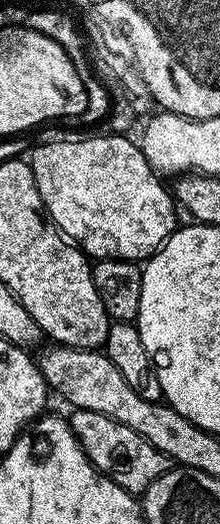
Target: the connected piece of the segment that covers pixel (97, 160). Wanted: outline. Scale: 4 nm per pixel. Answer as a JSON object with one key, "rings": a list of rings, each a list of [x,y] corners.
{"rings":[[[125,134],[119,136],[89,136],[86,140],[53,140],[50,144],[41,144],[31,155],[35,182],[39,186],[39,194],[51,214],[51,218],[61,227],[62,232],[90,258],[97,260],[135,260],[144,262],[161,249],[165,239],[174,232],[174,225],[153,224],[153,176],[155,170],[145,161],[145,156],[136,143],[128,140]]]}

